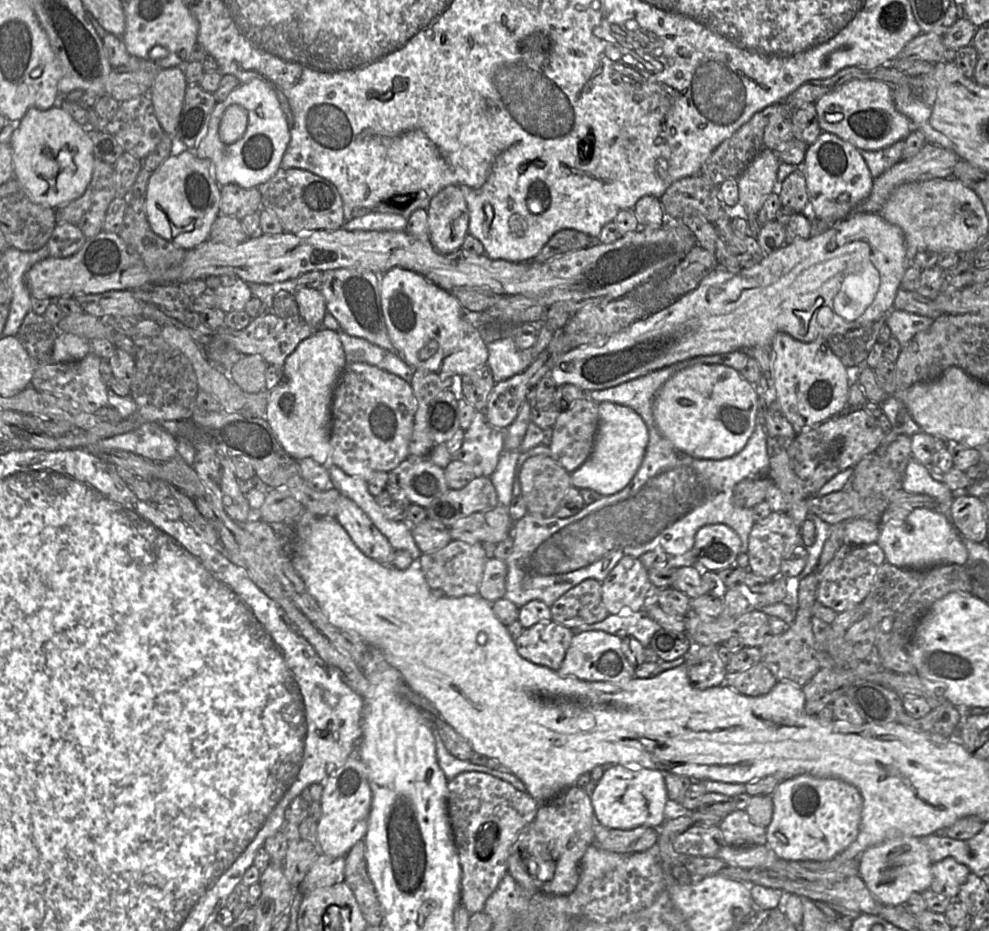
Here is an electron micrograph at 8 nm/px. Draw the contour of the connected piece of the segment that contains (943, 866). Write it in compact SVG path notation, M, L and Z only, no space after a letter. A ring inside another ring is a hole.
M952 857L933 863L930 889L939 895L957 900L960 887L971 873L970 869Z

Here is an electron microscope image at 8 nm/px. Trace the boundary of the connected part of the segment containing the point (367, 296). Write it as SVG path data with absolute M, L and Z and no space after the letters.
M339 268L322 272L323 282L319 291L325 299L327 312L338 321L340 330L395 352L381 310L380 276L383 274L354 268Z

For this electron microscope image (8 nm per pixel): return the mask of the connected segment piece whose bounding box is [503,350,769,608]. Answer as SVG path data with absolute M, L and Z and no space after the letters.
M745 350L697 356L611 388L590 391L589 398L593 401L597 403L608 401L628 406L642 417L648 430L648 444L643 461L633 479L624 489L612 495L602 496L586 505L574 516L568 518L558 518L555 515L542 517L527 512L518 521L514 521L512 552L505 560L507 581L503 598L510 600L519 608L532 600L542 601L551 607L559 597L583 580L591 578L602 582L624 557L638 559L642 554L655 549L662 549L669 557L691 553L698 530L706 525L717 523L730 527L740 537L741 552L735 565L748 569L749 534L755 524L753 511L750 508L738 507L733 503L733 489L735 485L749 476L767 472L769 466L766 446L768 435L764 425L757 422L744 448L731 457L720 460L694 458L676 448L659 432L654 420L653 406L663 384L677 372L697 364L721 364L739 371L747 364L749 358Z

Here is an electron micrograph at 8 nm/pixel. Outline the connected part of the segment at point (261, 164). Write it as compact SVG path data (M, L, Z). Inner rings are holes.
M252 79L242 83L224 100L216 103L195 154L200 159L209 160L211 177L218 185L236 184L241 188L250 189L259 187L277 173L289 142L286 114L278 94L266 81ZM233 104L238 104L247 111L248 124L241 139L232 144L225 144L220 139L219 127L224 111Z

